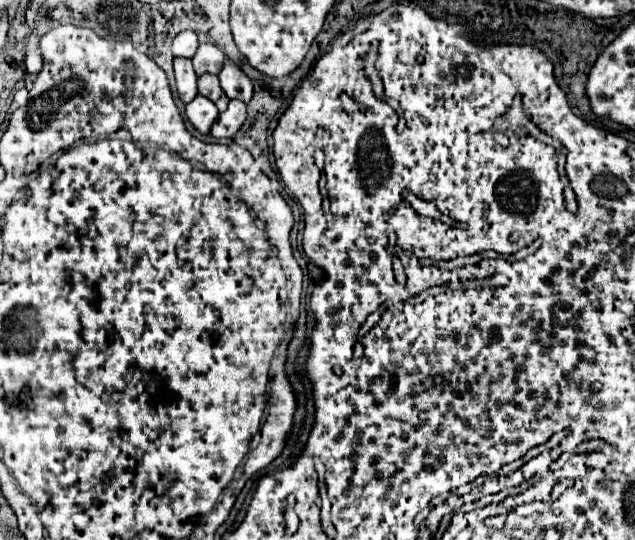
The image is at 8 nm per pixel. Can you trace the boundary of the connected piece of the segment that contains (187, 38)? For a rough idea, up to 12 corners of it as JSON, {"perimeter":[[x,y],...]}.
{"perimeter":[[181,31],[173,39],[175,57],[193,57],[199,41],[195,31]]}

